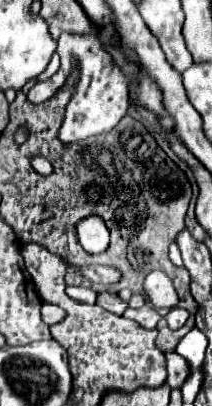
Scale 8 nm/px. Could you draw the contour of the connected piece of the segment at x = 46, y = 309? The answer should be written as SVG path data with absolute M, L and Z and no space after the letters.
M43 303L41 305L41 315L43 315L43 321L47 325L53 325L53 323L59 323L63 317L65 317L65 311L53 303Z

